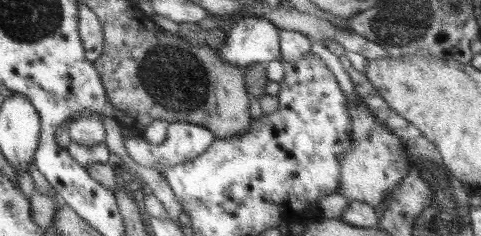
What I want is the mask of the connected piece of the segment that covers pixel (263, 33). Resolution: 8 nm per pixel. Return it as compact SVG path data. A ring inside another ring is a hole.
M243 17L227 29L227 42L217 49L217 53L223 61L244 67L255 62L271 62L280 56L279 28L266 19Z

